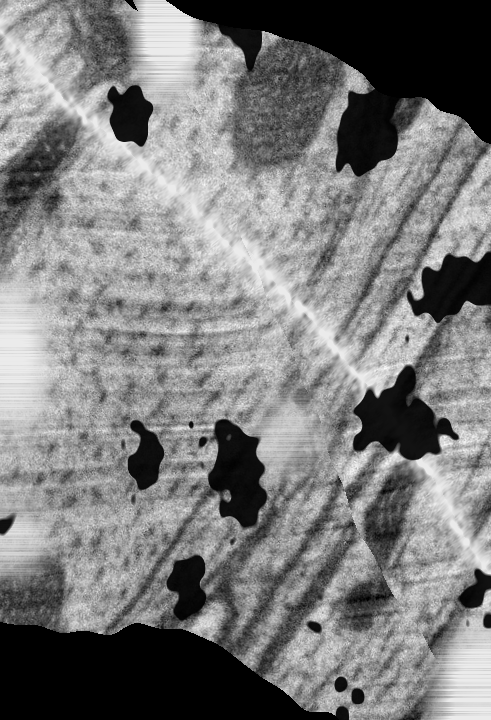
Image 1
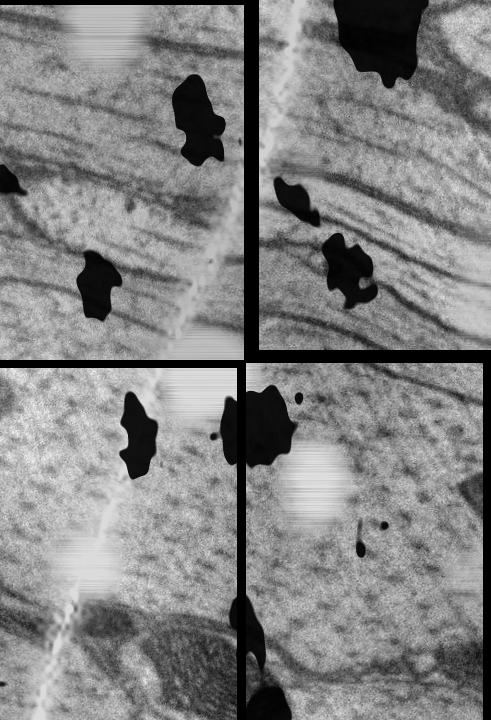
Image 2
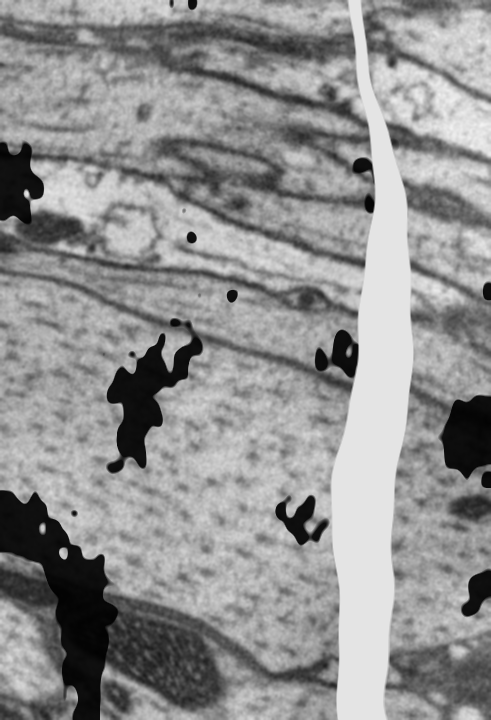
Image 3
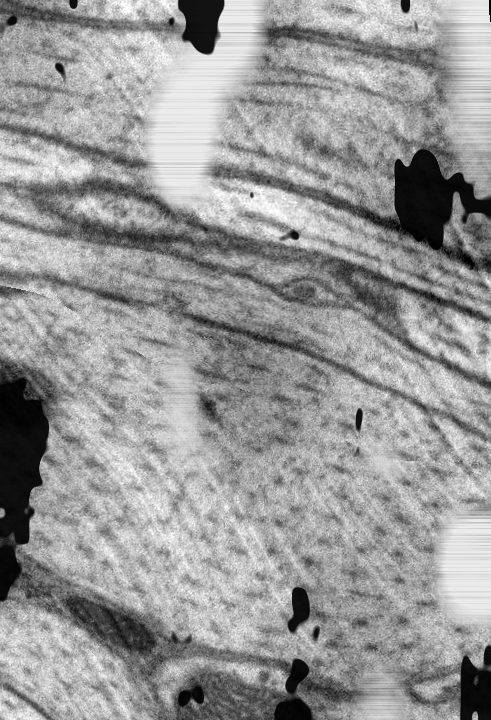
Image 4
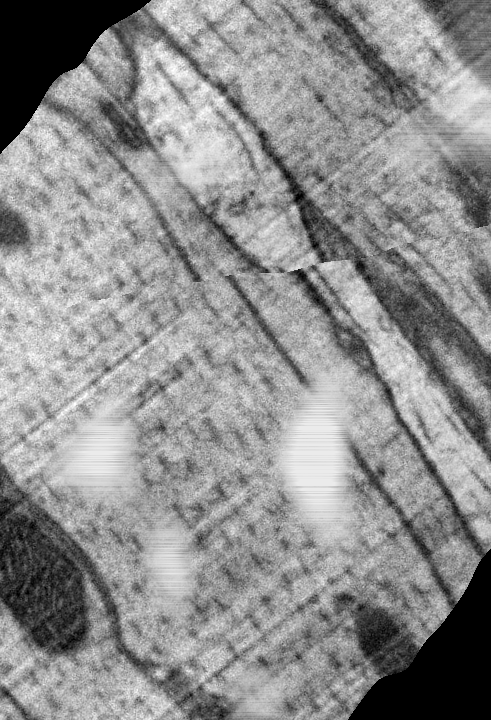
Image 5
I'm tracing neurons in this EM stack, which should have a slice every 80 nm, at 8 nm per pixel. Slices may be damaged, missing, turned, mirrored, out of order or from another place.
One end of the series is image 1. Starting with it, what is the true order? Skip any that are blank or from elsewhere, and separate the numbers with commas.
1, 4, 2, 5, 3

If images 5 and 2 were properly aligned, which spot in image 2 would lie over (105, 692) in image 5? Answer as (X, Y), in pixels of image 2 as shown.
(315, 718)

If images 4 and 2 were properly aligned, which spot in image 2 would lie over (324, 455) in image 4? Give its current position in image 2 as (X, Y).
(308, 434)

